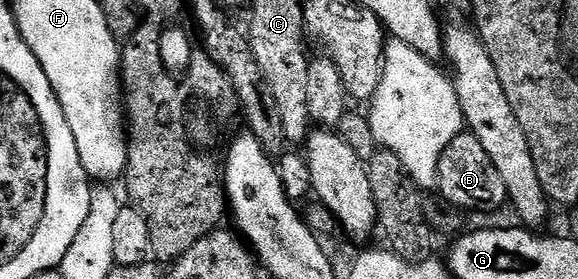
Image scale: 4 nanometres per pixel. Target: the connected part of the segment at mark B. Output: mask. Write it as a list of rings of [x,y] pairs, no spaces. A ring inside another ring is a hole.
[[[469,131],[458,133],[453,143],[445,147],[437,167],[437,193],[442,200],[453,203],[459,209],[472,209],[475,213],[491,213],[508,204],[505,182],[497,167],[493,167],[493,159],[485,155],[485,147],[481,147]]]

